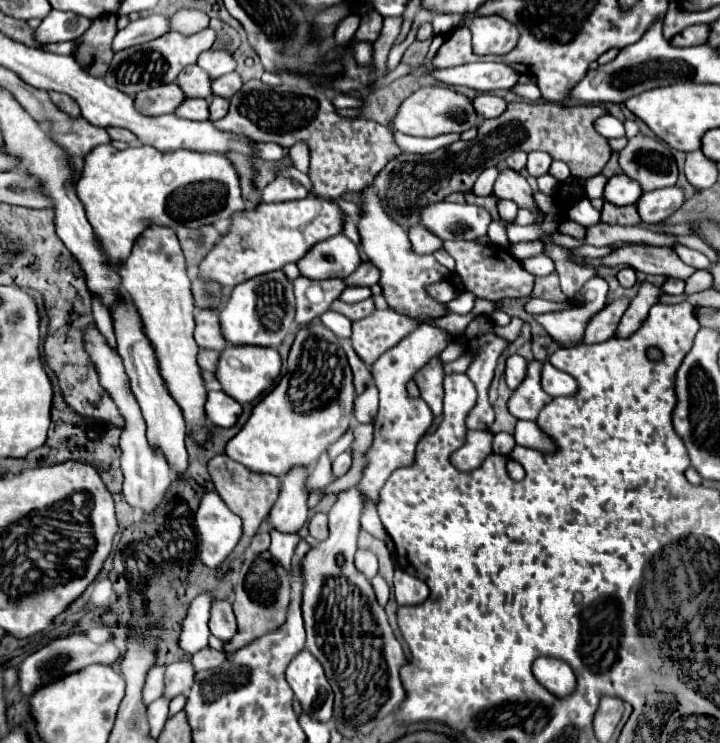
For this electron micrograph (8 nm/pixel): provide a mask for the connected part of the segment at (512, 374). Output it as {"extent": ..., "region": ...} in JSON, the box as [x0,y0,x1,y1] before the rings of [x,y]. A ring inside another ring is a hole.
{"extent":[505,355,527,389],"region":[[[511,355],[505,365],[505,383],[509,389],[517,389],[519,381],[523,381],[527,369],[527,361],[521,355]]]}

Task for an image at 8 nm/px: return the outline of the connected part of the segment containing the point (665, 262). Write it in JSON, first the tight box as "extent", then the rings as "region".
{"extent":[589,245,697,281],"region":[[[621,245],[603,259],[589,259],[595,267],[599,265],[629,265],[635,271],[647,275],[663,275],[679,281],[687,281],[697,269],[685,265],[671,247],[651,245]]]}

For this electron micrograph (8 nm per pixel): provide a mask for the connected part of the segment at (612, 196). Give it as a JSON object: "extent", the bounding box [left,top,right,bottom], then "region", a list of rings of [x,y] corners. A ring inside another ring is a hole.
{"extent":[605,175,641,205],"region":[[[615,175],[605,185],[605,199],[615,205],[633,205],[639,201],[641,195],[641,185],[627,175]]]}

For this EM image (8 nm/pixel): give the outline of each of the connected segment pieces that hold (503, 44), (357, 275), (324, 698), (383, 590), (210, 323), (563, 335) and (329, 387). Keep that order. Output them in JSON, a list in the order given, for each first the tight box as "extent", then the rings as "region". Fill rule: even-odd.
[{"extent":[465,15,519,55],"region":[[[499,15],[469,19],[465,27],[473,35],[477,55],[505,55],[515,49],[519,39],[517,27]]]},{"extent":[345,261,381,287],"region":[[[363,261],[355,269],[355,273],[351,273],[345,281],[347,281],[347,285],[367,285],[367,287],[371,287],[371,285],[379,283],[379,279],[381,279],[379,269],[371,261]]]},{"extent":[287,653,333,723],"region":[[[297,653],[297,657],[287,667],[287,683],[299,699],[303,713],[321,723],[331,719],[333,691],[323,667],[311,653]]]},{"extent":[371,575,389,607],"region":[[[375,575],[375,577],[371,579],[371,585],[373,585],[373,589],[375,589],[375,595],[377,595],[379,605],[385,607],[387,601],[389,601],[389,585],[387,585],[387,581],[385,581],[381,575]]]},{"extent":[195,309,227,351],"region":[[[203,309],[195,315],[195,341],[199,345],[199,349],[211,349],[211,351],[223,351],[227,345],[225,345],[225,339],[221,337],[221,327],[219,327],[219,321],[217,321],[217,315],[219,311],[209,311],[209,309]]]},{"extent":[535,277,607,347],"region":[[[593,277],[583,289],[569,299],[571,309],[553,311],[537,315],[535,321],[543,325],[543,329],[565,347],[581,345],[583,331],[589,319],[605,305],[607,299],[607,281],[601,277]]]},{"extent":[227,325,353,477],"region":[[[309,325],[295,337],[287,373],[253,409],[245,427],[229,441],[227,457],[253,473],[281,477],[293,467],[311,467],[329,445],[347,433],[353,417],[353,375],[337,337],[323,325]]]}]

